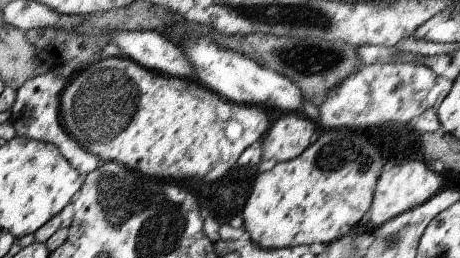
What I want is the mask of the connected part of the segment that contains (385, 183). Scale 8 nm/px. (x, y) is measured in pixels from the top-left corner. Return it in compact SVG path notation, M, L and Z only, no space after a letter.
M411 160L407 164L393 165L390 170L385 170L378 178L373 194L373 202L369 206L367 226L373 232L373 228L377 229L383 226L391 218L422 205L440 191L442 183L444 185L441 174L431 170L429 163L425 160Z

